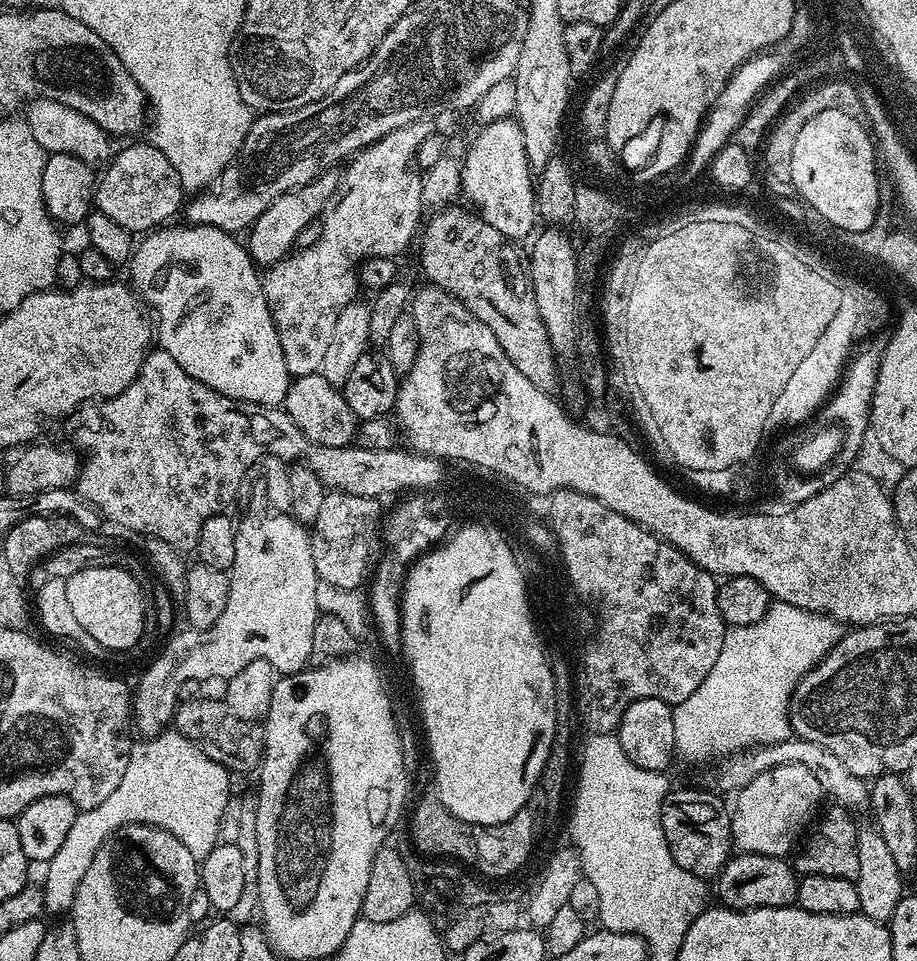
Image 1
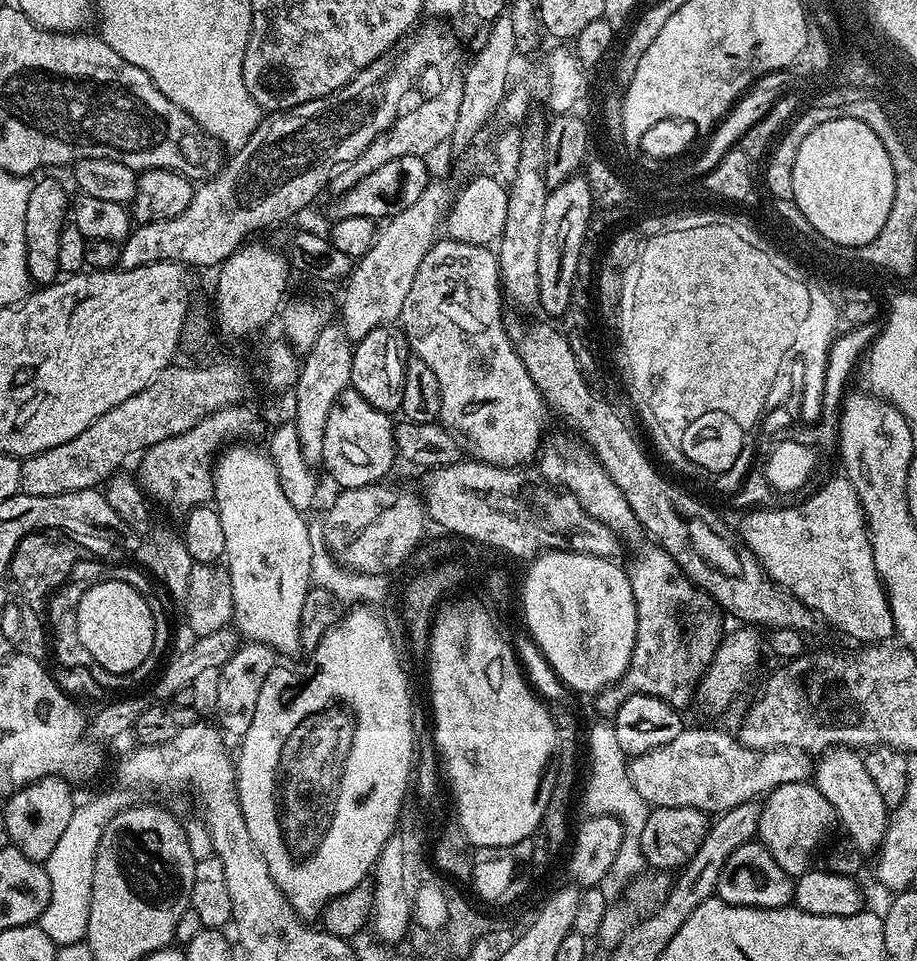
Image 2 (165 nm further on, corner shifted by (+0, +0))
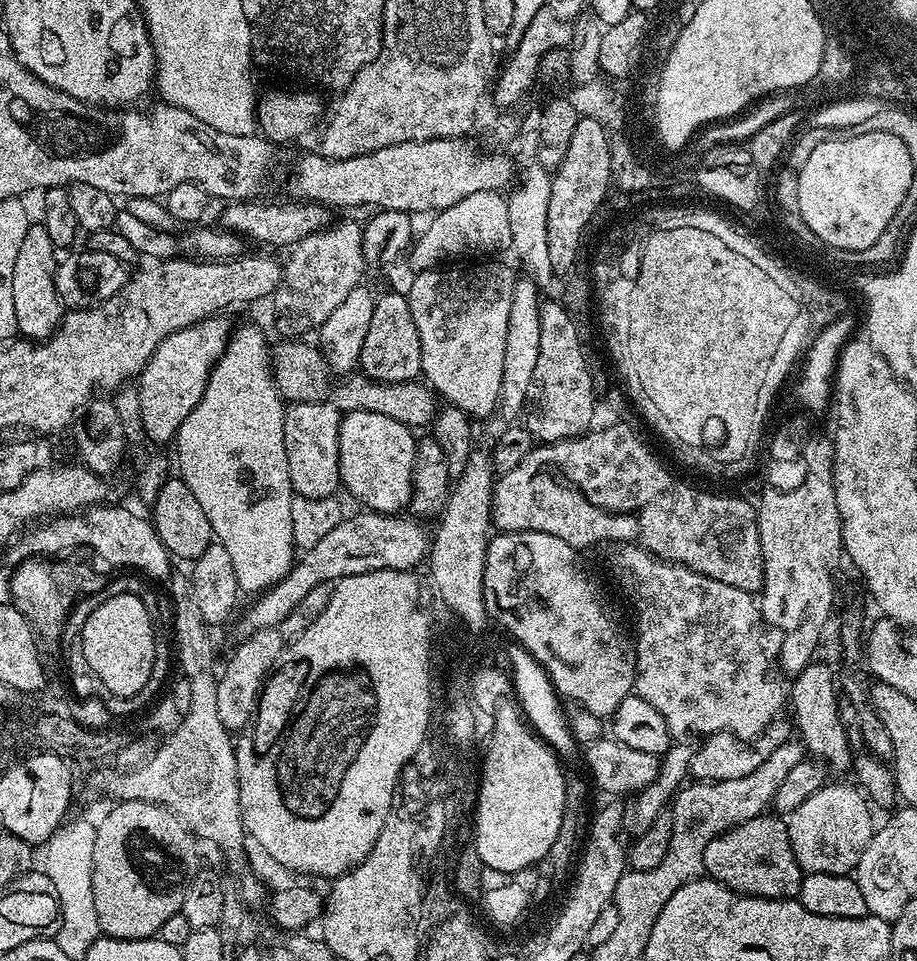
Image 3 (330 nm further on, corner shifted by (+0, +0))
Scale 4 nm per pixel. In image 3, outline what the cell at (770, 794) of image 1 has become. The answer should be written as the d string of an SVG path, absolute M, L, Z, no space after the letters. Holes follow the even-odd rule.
M825 783L823 788L810 794L810 798L806 798L806 802L802 802L802 806L798 806L798 810L787 817L790 846L805 873L843 876L855 873L858 858L862 858L862 850L866 850L872 837L874 823L869 801L853 788L847 788L844 784Z

